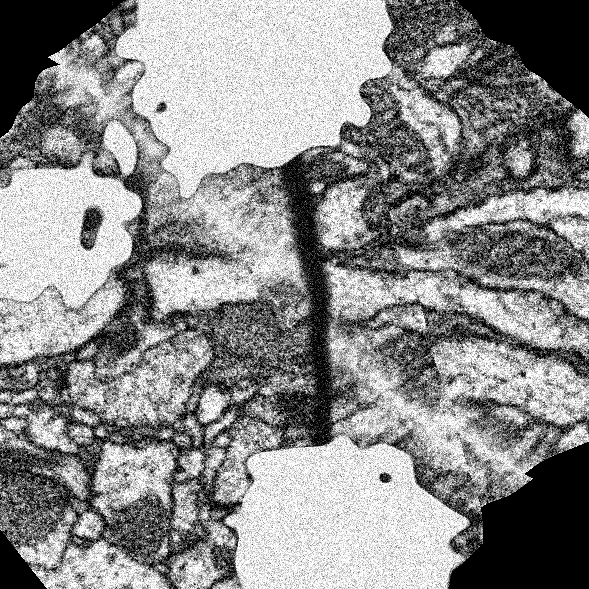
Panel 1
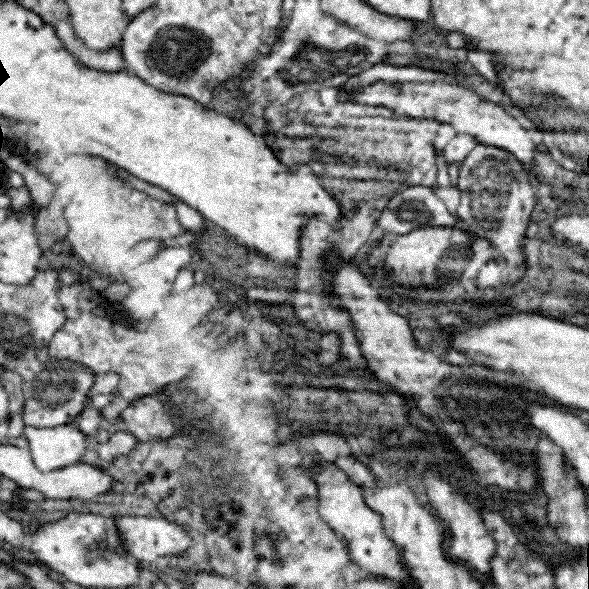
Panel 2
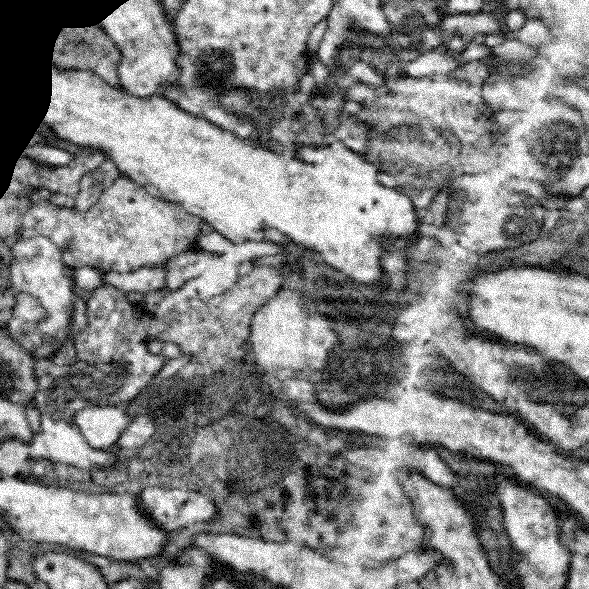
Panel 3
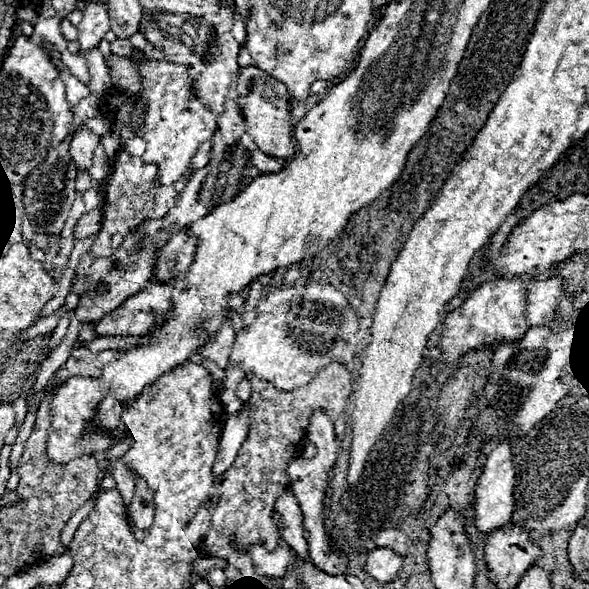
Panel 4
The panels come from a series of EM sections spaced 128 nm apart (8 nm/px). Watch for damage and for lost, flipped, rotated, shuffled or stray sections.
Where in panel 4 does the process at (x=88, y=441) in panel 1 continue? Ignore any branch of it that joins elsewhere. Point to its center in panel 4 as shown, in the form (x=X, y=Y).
(x=125, y=481)

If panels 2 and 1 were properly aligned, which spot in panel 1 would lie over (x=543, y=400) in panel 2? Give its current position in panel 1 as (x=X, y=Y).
(x=545, y=201)

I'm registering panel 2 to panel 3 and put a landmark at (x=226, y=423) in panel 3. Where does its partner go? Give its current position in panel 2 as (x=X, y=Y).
(x=177, y=441)

